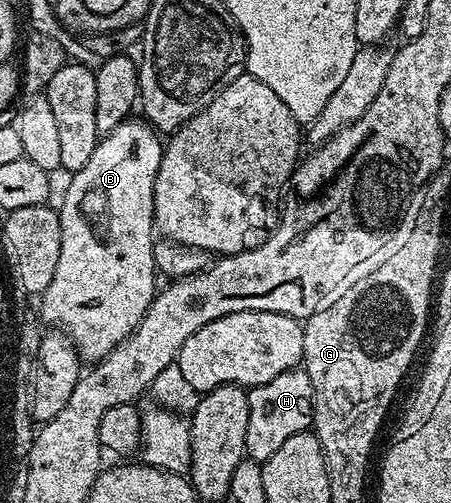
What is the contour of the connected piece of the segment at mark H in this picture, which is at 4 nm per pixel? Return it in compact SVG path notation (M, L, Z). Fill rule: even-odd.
M298 367L275 375L271 383L254 385L248 390L249 406L247 407L247 443L245 456L250 461L266 462L291 439L291 435L306 432L313 423L313 392L311 379Z

